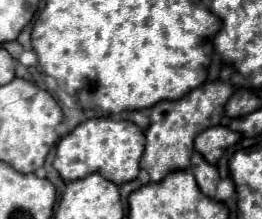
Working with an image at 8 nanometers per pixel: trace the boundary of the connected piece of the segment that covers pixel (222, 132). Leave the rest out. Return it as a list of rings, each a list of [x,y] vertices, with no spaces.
[[[210,127],[206,131],[202,131],[196,139],[194,139],[194,149],[212,165],[216,165],[216,161],[224,155],[224,151],[232,145],[236,145],[236,141],[240,139],[240,135],[236,135],[234,131],[230,131],[228,127]]]

